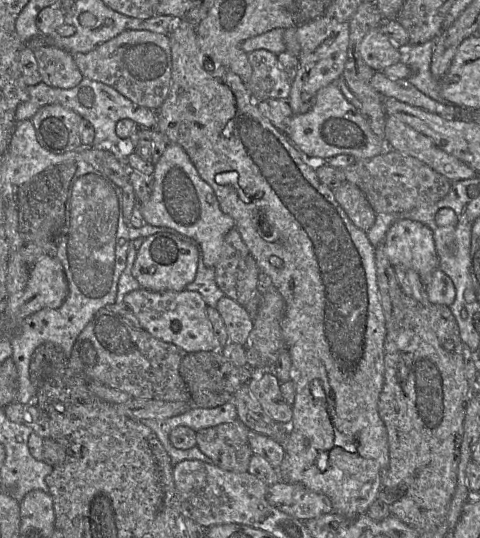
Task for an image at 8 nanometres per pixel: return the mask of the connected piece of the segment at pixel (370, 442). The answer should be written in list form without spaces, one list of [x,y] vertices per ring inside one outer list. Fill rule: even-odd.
[[[177,20],[168,37],[172,60],[171,86],[167,98],[156,111],[155,128],[167,137],[169,143],[181,146],[188,154],[200,177],[213,189],[222,212],[234,220],[234,227],[255,259],[263,279],[269,280],[285,302],[281,327],[285,346],[292,361],[291,380],[295,384],[296,397],[292,405],[293,417],[290,425],[287,426],[286,438],[283,440],[285,458],[277,469],[280,479],[287,483],[302,484],[312,491],[327,496],[332,503],[334,512],[346,518],[365,514],[372,503],[379,498],[382,475],[389,464],[388,433],[378,412],[378,401],[384,384],[384,343],[387,328],[377,284],[375,247],[369,241],[367,234],[350,221],[336,201],[333,191],[320,183],[315,168],[311,168],[305,163],[305,156],[299,149],[260,113],[257,107],[258,101],[253,98],[248,85],[222,64],[214,63],[206,58],[199,46],[195,27],[185,20]],[[267,227],[283,227],[280,228],[280,236],[282,237],[276,242],[265,241],[264,235],[265,232],[268,232]],[[322,454],[328,455],[329,464],[325,471],[320,471],[317,467],[318,457]]]

